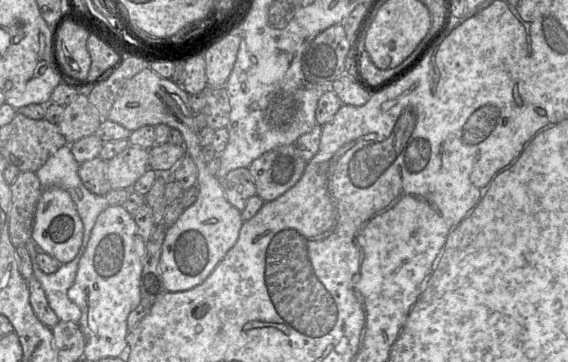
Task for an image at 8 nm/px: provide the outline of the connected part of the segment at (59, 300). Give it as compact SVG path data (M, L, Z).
M28 242L25 245L30 256L33 278L41 285L49 307L53 310L60 321L79 323L81 311L76 304L68 298L68 289L74 282L76 277L79 259L82 250L79 250L73 260L68 263L61 264L60 267L52 274L43 273L37 264L37 255L39 249L35 243Z

